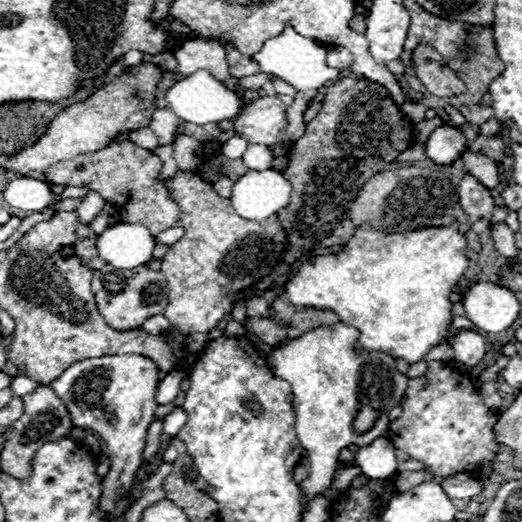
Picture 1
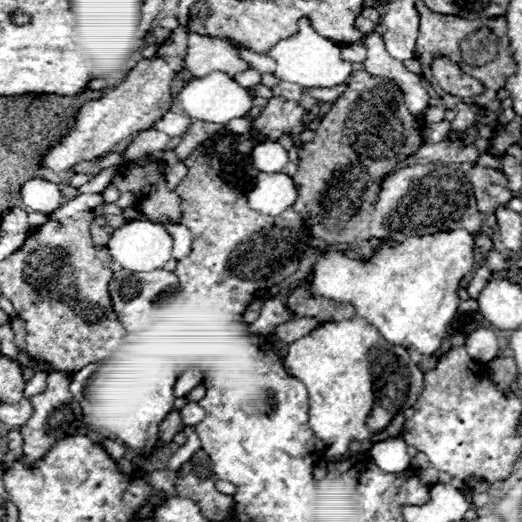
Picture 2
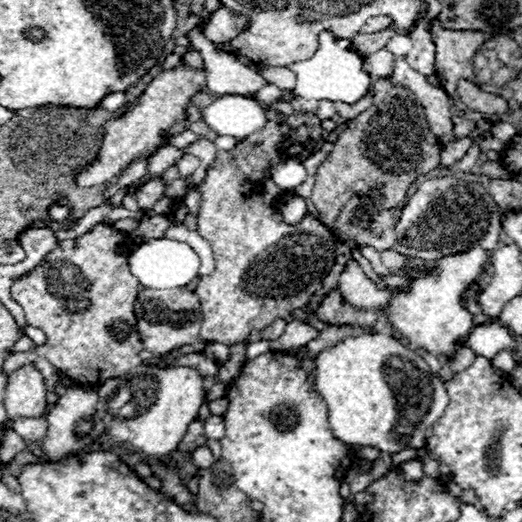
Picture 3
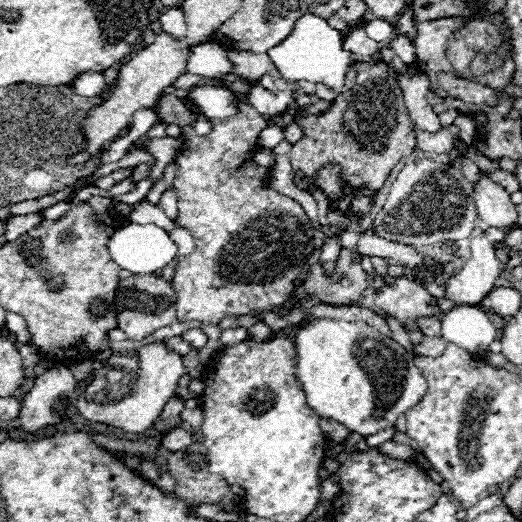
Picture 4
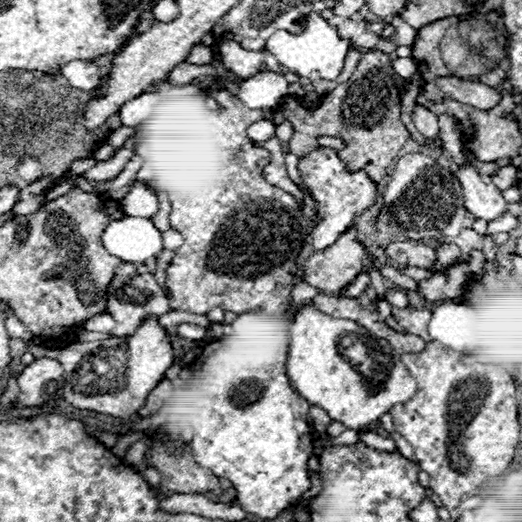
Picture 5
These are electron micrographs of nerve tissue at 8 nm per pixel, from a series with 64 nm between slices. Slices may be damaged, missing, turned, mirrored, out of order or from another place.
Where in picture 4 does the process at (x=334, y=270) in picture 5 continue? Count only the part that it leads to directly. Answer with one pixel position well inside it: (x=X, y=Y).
(x=346, y=292)

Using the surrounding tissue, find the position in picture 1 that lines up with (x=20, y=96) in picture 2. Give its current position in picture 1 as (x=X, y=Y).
(x=6, y=96)

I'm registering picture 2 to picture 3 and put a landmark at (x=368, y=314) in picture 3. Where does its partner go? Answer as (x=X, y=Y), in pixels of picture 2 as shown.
(x=346, y=299)

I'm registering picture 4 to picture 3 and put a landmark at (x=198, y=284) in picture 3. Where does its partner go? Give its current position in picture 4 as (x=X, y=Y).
(x=176, y=267)

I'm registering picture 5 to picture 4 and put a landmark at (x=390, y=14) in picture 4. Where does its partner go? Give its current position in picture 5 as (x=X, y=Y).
(x=387, y=11)

